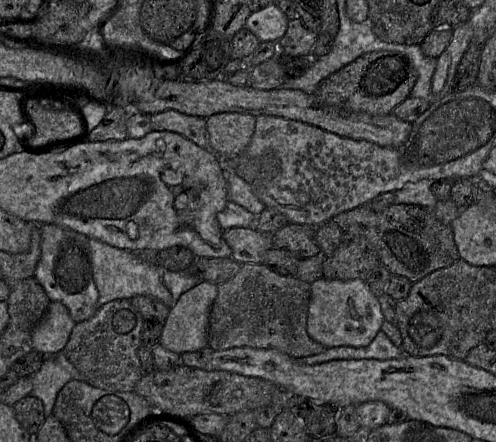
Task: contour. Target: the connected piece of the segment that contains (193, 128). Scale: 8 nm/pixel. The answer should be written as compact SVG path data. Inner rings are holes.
M174 110L153 114L151 118L153 131L169 131L180 134L209 153L218 156L210 145L206 118L190 116Z

